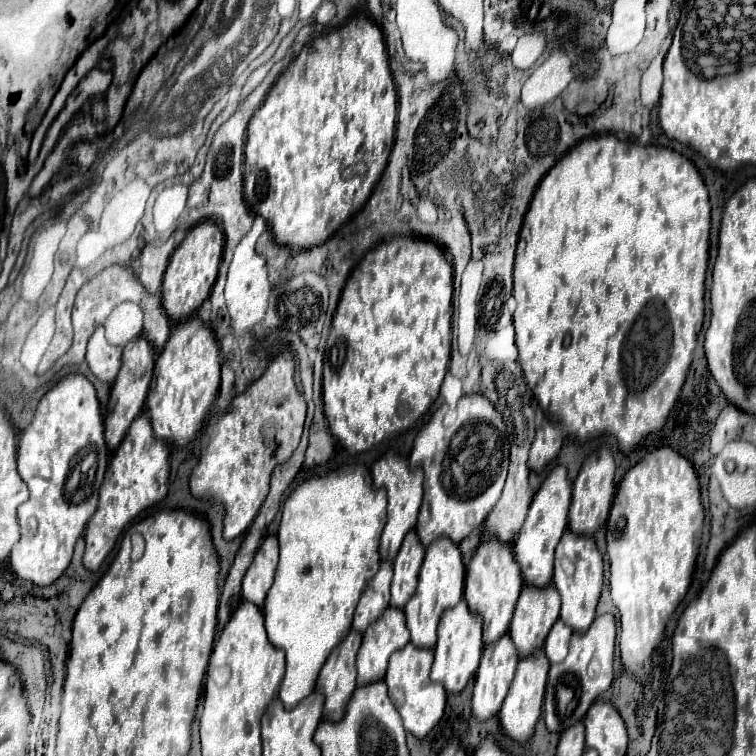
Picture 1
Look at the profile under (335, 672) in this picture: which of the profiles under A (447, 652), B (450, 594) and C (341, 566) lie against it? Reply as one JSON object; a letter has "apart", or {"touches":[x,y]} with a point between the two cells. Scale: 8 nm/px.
{"A":"apart","B":"apart","C":{"touches":[327,658]}}

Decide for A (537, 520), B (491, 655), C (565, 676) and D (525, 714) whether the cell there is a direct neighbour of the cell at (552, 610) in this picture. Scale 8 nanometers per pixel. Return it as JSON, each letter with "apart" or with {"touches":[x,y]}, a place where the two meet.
{"A":{"touches":[538,587]},"B":{"touches":[513,644]},"C":"apart","D":{"touches":[531,652]}}

